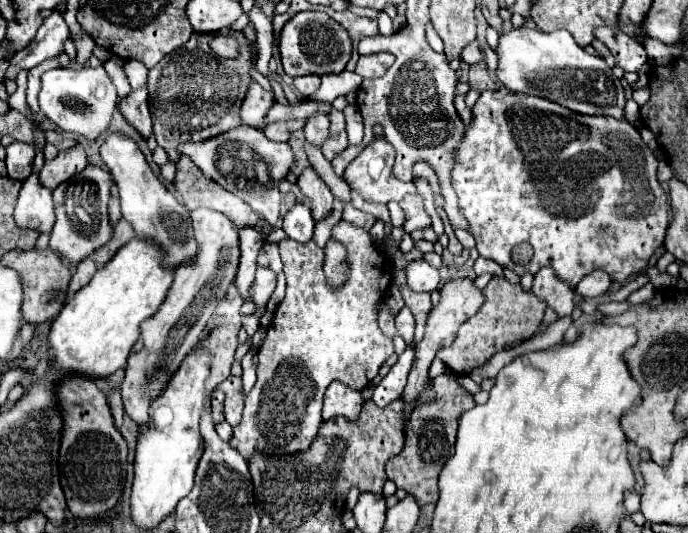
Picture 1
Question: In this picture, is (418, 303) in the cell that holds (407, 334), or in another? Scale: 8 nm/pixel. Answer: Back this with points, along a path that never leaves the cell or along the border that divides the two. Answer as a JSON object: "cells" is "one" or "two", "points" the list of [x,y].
{"cells":"two","points":[[406,308],[412,311],[412,314],[415,319],[414,341]]}

